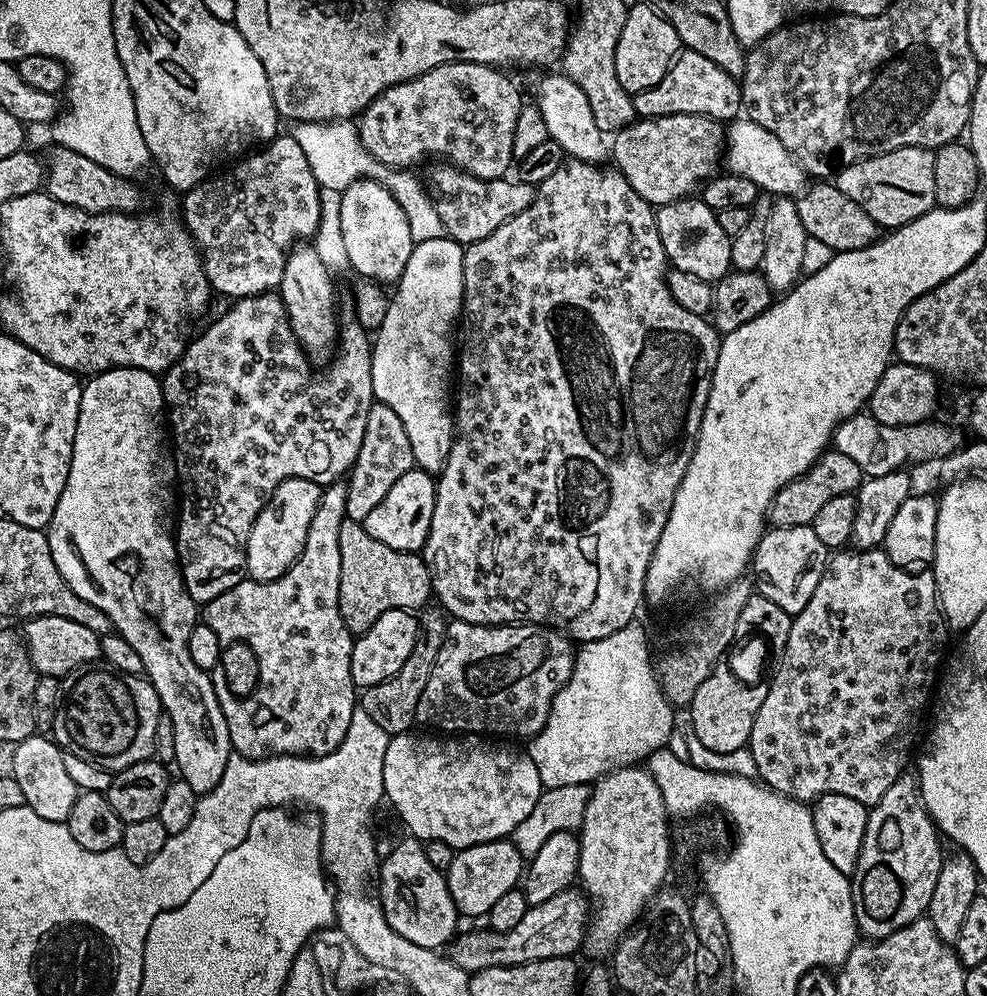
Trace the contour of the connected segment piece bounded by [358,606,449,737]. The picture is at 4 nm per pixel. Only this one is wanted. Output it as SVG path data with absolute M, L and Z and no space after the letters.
M425 607L419 613L418 619L418 642L414 642L414 650L410 650L410 658L406 658L402 670L386 678L386 682L378 682L378 686L363 689L358 696L358 704L362 711L374 718L374 722L378 722L378 726L382 726L382 730L386 730L389 737L407 732L413 727L418 710L418 698L422 690L426 690L426 682L430 682L430 670L434 670L434 662L438 662L438 650L442 650L442 642L448 632L449 621L439 607Z

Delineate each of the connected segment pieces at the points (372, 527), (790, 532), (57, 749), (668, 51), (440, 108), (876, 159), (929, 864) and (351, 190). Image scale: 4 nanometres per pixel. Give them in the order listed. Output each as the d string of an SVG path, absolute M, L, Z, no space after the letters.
M415 466L402 474L390 491L370 514L362 521L366 534L370 538L378 538L390 550L402 550L403 552L419 553L423 549L426 538L430 534L430 518L434 518L434 502L436 501L436 481L433 473L423 472Z
M811 526L769 527L760 537L750 565L751 575L756 575L755 591L789 614L798 613L810 602L810 594L814 594L829 559L830 550L822 546Z
M33 734L30 738L19 740L11 749L12 768L10 774L22 789L25 805L46 818L46 822L65 823L74 810L74 802L80 797L81 790L74 786L70 773L66 771L65 751L55 740L44 734Z
M646 2L633 3L626 14L626 26L622 26L622 35L618 37L614 54L614 70L618 70L618 82L622 82L622 90L635 94L650 90L650 86L658 86L681 48L674 26L666 22L662 13Z
M460 60L457 64L438 66L426 74L422 74L413 80L402 82L398 86L390 86L382 94L378 94L378 98L374 98L374 102L370 102L370 106L366 106L358 117L358 131L362 146L366 146L369 154L380 164L385 164L387 168L412 170L417 167L415 164L422 163L427 156L440 156L436 158L443 158L447 163L462 169L464 172L468 172L471 176L477 176L483 180L499 180L507 177L514 164L512 154L514 150L514 126L518 123L518 110L522 106L522 99L520 100L520 92L516 89L515 82L504 72L507 71L490 64L467 64Z
M906 146L854 162L837 172L834 183L846 198L858 202L881 229L895 230L937 207L934 194L934 158L931 148Z
M905 774L898 777L894 786L890 786L890 790L882 794L880 801L871 805L866 834L862 838L862 850L850 877L854 918L861 937L869 941L881 940L894 934L894 930L921 919L927 913L930 897L934 894L934 885L938 882L938 874L946 859L945 853L940 853L939 839L941 837L938 835L936 823L920 799L920 781L915 775Z
M356 180L347 187L346 191L341 193L341 196L342 238L345 239L347 258L351 269L355 269L358 272L356 274L363 279L373 280L386 286L393 285L400 280L410 254L415 248L405 211L394 200L394 196L376 180Z

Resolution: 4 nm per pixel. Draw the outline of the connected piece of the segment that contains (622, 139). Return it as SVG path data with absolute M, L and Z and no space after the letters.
M674 114L658 118L640 118L615 133L610 140L610 156L615 167L634 186L634 190L642 199L653 206L669 204L675 200L691 197L692 192L701 187L717 171L716 163L721 163L722 149L726 144L726 132L717 121L709 116L691 116L690 114Z

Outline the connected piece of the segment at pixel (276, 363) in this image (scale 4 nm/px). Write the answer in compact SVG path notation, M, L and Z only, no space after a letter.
M279 291L263 292L257 296L241 296L233 304L236 305L226 309L193 344L191 341L185 347L184 355L162 376L166 420L170 425L171 439L174 441L176 475L178 488L182 493L178 500L178 523L174 528L176 555L180 562L180 575L184 578L184 588L190 594L190 598L200 606L209 604L214 598L218 598L218 594L238 586L238 582L245 579L246 542L250 538L254 518L258 518L258 514L264 509L264 504L272 497L274 490L283 480L306 478L318 485L327 486L337 483L351 469L352 464L358 458L358 450L362 446L362 434L366 434L366 414L370 414L370 406L374 402L372 395L373 341L370 339L369 329L363 328L355 318L339 321L338 343L327 365L329 368L325 372L312 372L311 366L313 365L296 340Z

